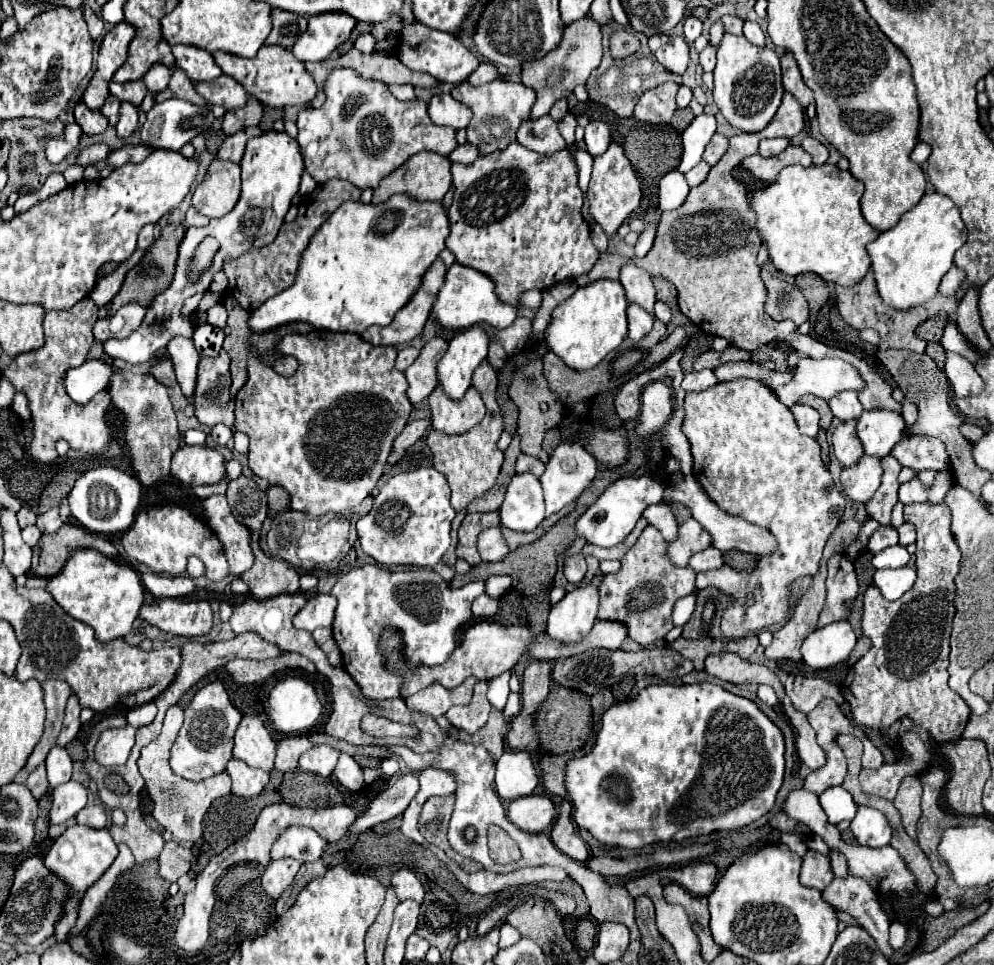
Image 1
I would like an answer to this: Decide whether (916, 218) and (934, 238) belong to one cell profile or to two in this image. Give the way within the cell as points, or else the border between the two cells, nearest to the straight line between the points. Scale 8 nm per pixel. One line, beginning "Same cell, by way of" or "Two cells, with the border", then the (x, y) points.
Same cell, by way of (924, 226)

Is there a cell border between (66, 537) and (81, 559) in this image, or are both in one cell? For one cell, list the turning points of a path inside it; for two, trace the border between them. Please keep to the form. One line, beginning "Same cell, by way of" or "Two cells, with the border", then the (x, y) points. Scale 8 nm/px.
Two cells, with the border (48, 578), (60, 573), (72, 552), (77, 551), (77, 549), (95, 549), (95, 551), (99, 551), (99, 553), (103, 553), (107, 557), (114, 558)

